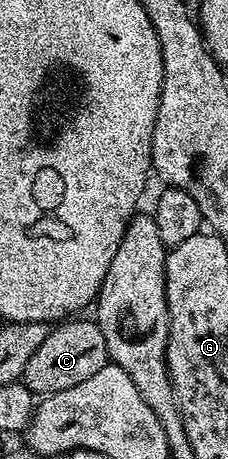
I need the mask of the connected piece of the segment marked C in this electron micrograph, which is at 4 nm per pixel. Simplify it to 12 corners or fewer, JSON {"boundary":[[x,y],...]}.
{"boundary":[[67,318],[32,354],[22,382],[38,398],[108,362],[93,320]]}

